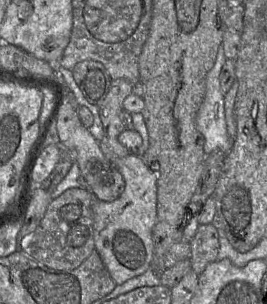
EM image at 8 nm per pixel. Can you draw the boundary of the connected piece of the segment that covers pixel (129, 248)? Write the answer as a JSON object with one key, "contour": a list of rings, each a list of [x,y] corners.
{"contour":[[[133,153],[112,161],[125,181],[121,195],[114,201],[104,202],[93,196],[93,229],[95,250],[98,252],[104,266],[117,285],[143,274],[151,266],[154,241],[153,227],[157,217],[157,174],[152,171],[144,158]]]}

